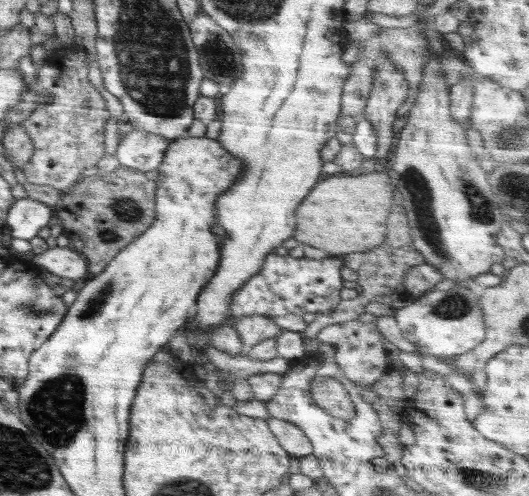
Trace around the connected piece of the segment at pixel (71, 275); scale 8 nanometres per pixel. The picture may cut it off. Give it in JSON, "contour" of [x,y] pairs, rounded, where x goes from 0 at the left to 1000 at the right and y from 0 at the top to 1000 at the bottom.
{"contour":[[[95,498],[78,512],[64,512],[60,528],[83,544],[142,569],[166,548],[164,522],[129,498]]]}

